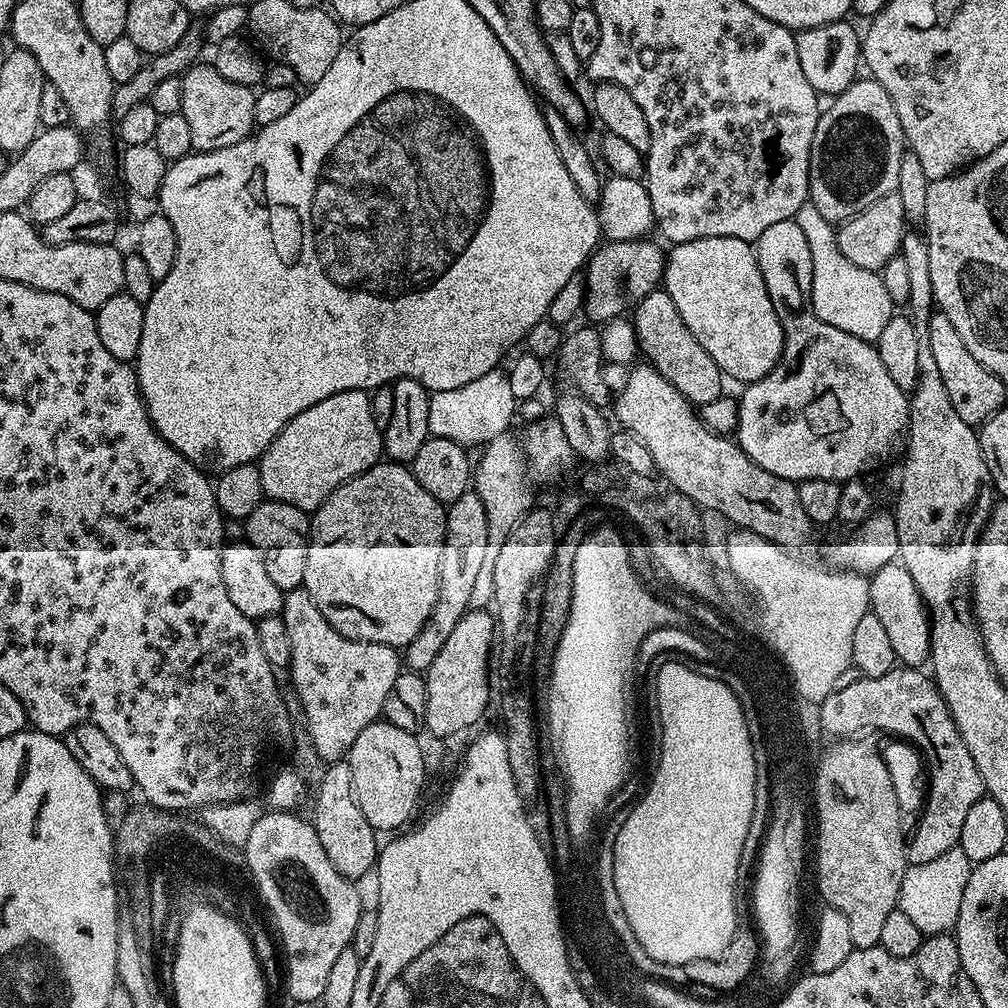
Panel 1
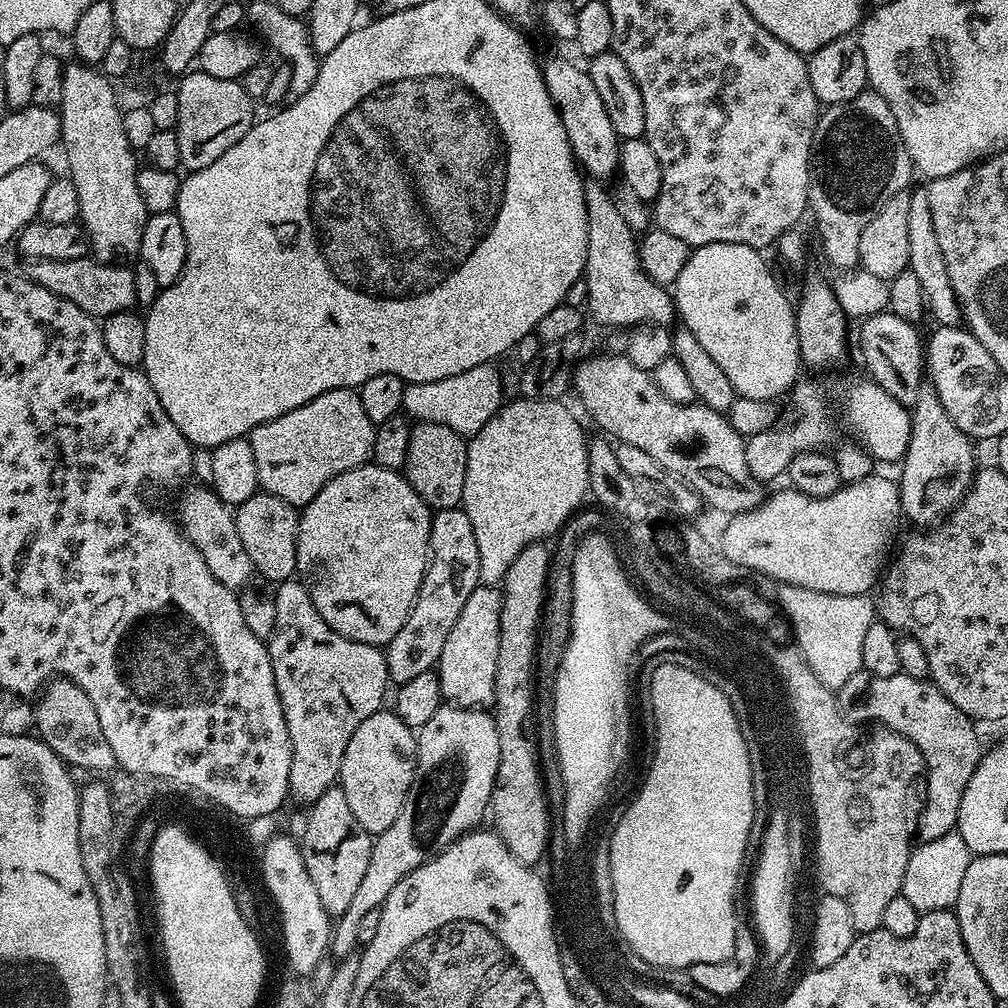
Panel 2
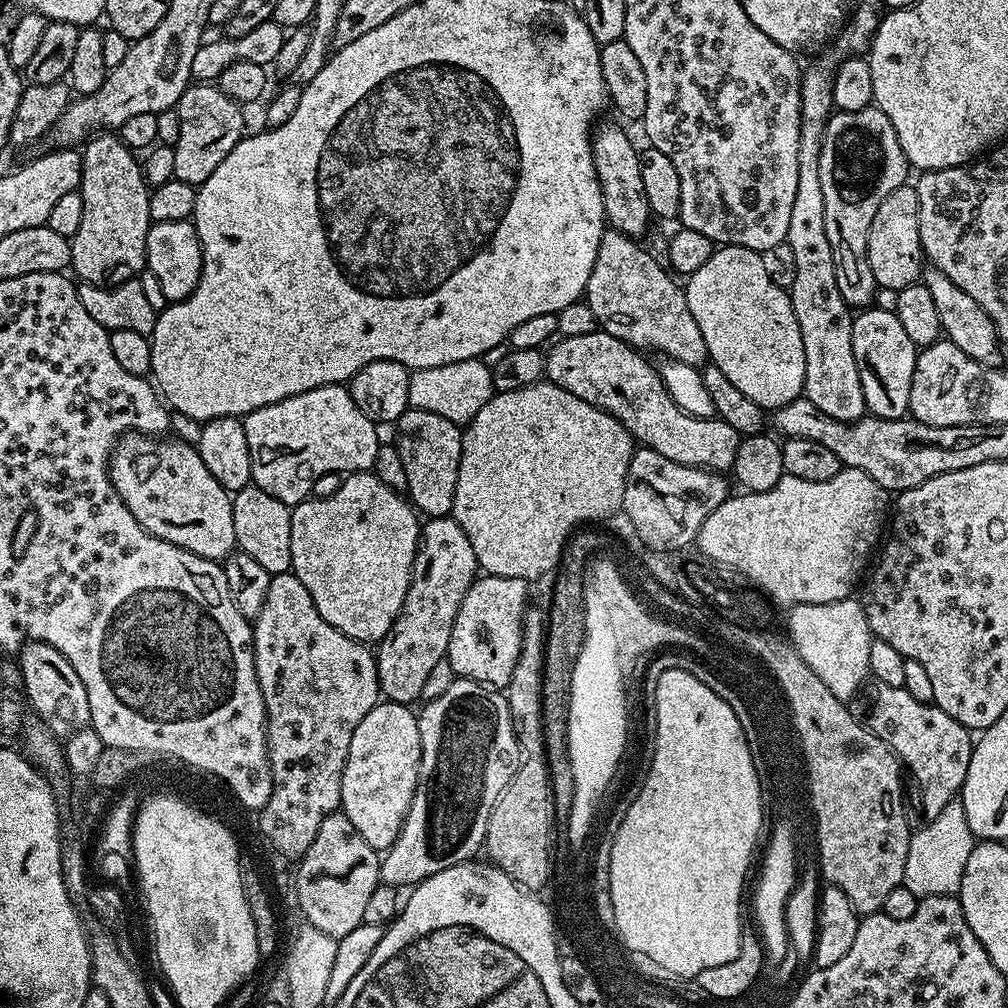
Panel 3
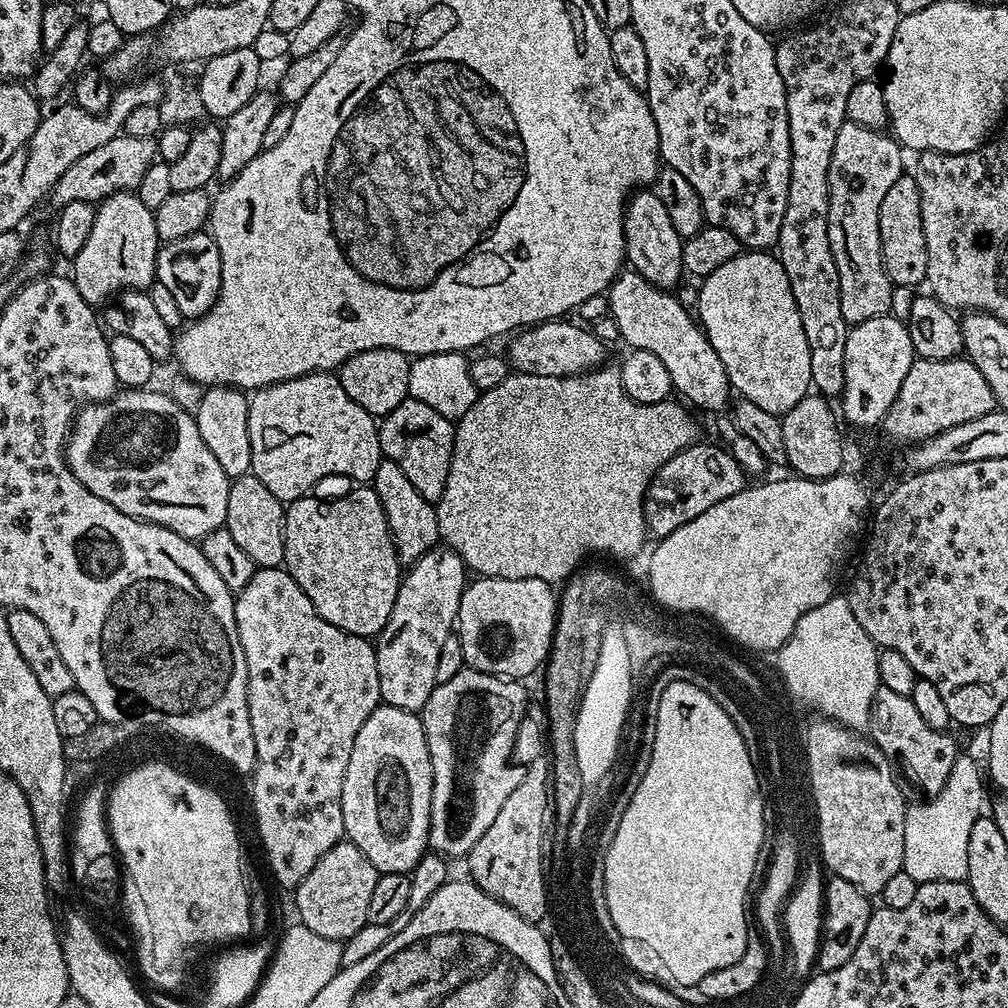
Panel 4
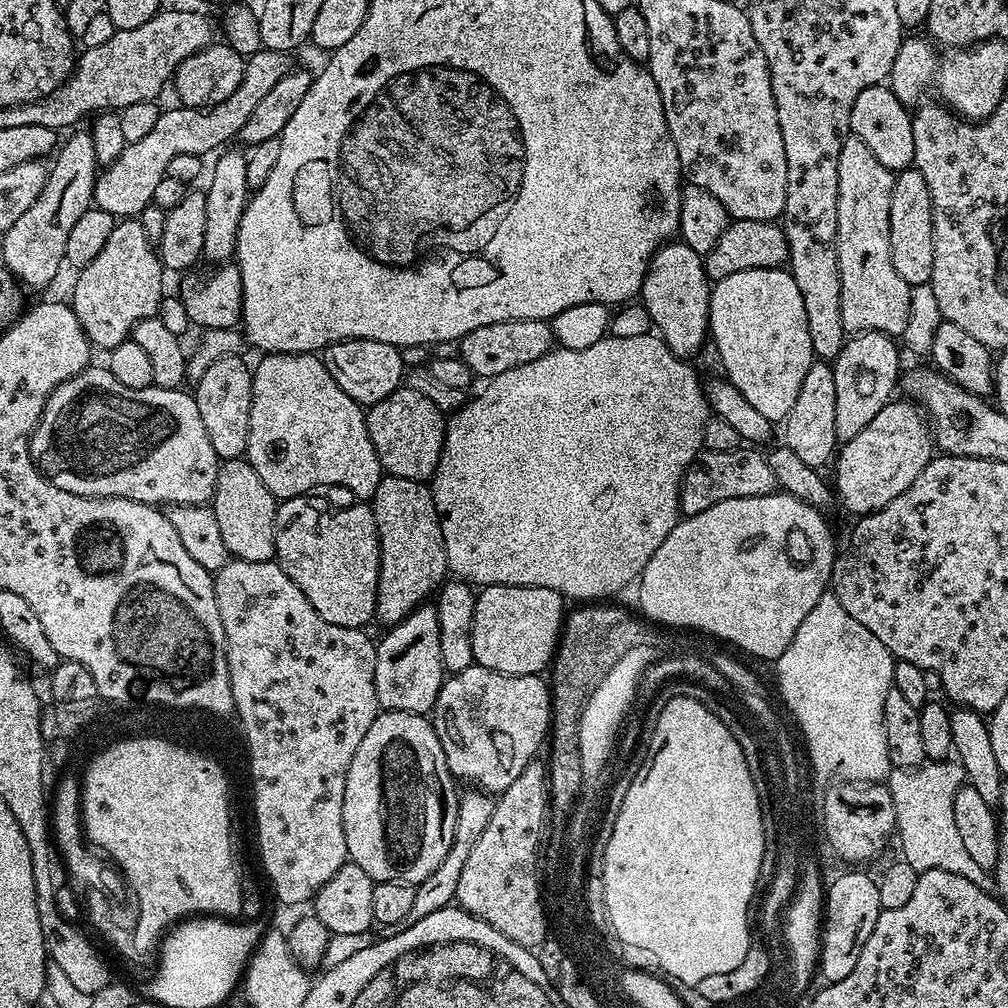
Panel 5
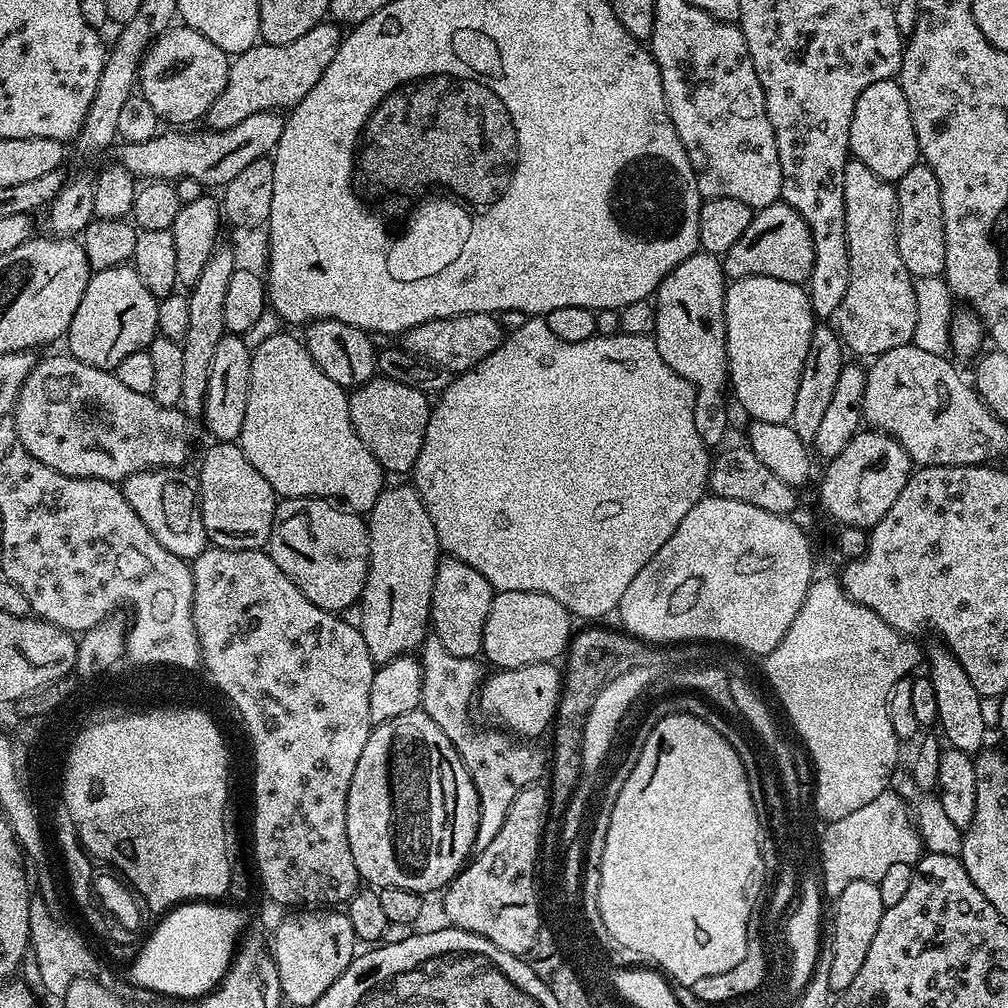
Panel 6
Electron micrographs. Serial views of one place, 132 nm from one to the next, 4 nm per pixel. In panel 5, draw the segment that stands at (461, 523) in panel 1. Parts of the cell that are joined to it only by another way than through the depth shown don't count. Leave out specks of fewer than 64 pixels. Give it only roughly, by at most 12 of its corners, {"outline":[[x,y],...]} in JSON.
{"outline":[[435,607],[376,644],[377,705],[431,713],[446,679]]}

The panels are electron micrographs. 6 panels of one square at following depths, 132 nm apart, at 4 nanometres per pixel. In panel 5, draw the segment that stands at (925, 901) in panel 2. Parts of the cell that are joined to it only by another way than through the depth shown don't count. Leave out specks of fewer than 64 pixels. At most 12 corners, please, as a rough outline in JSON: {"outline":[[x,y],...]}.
{"outline":[[955,759],[892,768],[903,863],[950,870],[984,892],[996,877],[954,822]]}

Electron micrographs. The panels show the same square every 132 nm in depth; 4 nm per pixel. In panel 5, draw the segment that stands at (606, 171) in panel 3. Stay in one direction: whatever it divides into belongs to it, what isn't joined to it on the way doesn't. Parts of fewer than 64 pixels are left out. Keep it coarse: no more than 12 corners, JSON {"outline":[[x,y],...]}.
{"outline":[[663,244],[639,299],[668,349],[710,336],[704,257]]}

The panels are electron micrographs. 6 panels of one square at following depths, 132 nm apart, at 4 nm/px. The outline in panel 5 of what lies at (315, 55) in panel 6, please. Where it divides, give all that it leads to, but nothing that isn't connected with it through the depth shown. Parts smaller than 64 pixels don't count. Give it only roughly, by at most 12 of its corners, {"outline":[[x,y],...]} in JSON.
{"outline":[[285,53],[247,57],[226,102],[161,111],[97,175],[95,207],[139,217],[178,154],[237,139],[290,71]]}

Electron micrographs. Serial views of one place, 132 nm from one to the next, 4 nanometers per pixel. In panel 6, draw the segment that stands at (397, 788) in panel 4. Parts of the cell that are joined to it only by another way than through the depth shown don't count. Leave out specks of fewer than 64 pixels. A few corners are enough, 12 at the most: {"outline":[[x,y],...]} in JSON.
{"outline":[[422,710],[373,727],[346,838],[361,881],[439,893],[478,794]]}

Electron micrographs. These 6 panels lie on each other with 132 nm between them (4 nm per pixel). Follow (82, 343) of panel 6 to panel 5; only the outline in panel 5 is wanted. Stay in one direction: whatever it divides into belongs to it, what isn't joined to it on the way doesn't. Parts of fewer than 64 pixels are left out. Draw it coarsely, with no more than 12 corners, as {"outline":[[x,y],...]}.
{"outline":[[139,219],[79,269],[70,307],[101,350],[159,313],[166,269]]}

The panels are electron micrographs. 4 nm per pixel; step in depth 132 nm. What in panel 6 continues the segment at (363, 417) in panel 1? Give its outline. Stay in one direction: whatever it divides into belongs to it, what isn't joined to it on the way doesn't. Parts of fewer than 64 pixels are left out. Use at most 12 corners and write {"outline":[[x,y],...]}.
{"outline":[[281,330],[240,449],[277,497],[367,514],[386,473],[349,393]]}

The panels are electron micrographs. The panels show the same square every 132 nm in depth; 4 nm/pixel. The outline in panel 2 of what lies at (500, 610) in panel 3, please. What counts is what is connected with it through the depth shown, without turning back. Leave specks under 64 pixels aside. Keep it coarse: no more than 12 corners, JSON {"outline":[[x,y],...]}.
{"outline":[[466,598],[442,646],[444,700],[484,708],[494,698],[500,598]]}

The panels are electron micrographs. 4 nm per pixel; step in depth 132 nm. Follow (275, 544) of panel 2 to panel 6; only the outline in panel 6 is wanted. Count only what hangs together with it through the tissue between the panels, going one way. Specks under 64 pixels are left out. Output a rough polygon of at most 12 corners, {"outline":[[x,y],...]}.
{"outline":[[236,442],[198,472],[215,547],[263,549],[278,497]]}

